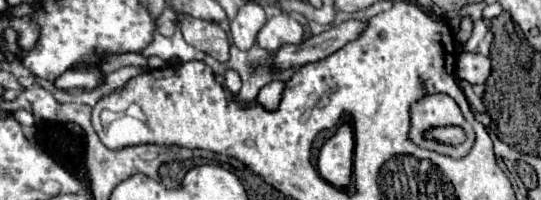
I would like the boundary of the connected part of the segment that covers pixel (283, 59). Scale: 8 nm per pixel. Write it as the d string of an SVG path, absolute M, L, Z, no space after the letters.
M342 21L336 27L326 29L320 35L312 35L310 41L302 41L298 45L284 45L274 53L274 65L276 69L290 69L290 67L302 67L306 63L320 61L332 53L336 53L340 47L350 43L352 39L360 37L360 31L364 31L368 23L366 21Z

